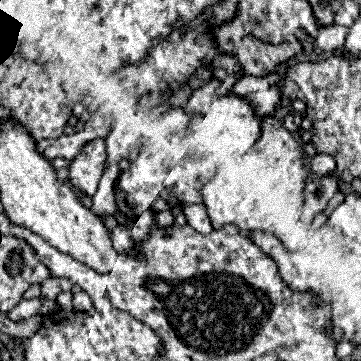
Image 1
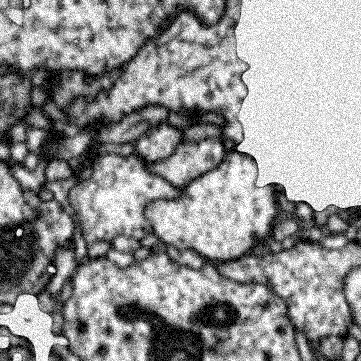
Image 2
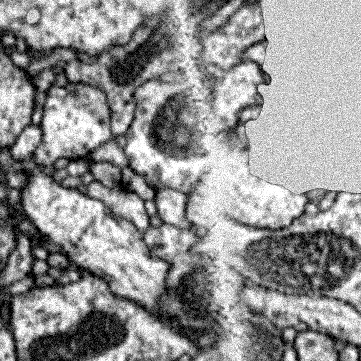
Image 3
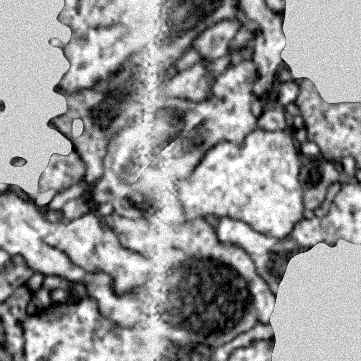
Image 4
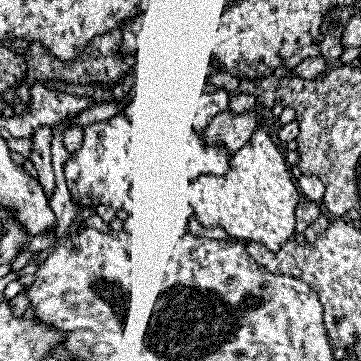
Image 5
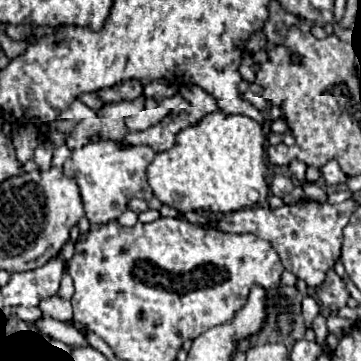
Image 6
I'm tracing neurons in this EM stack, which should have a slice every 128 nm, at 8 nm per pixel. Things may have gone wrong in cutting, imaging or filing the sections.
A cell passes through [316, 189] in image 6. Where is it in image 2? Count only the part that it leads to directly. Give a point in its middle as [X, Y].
[333, 242]

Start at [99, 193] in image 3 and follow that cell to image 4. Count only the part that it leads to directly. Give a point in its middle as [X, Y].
[133, 234]

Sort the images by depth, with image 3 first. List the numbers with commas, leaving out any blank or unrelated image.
3, 4, 1, 5, 2, 6

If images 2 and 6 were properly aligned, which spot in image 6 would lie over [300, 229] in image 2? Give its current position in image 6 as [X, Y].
[301, 187]

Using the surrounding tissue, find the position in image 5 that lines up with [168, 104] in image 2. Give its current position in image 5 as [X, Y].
[209, 81]

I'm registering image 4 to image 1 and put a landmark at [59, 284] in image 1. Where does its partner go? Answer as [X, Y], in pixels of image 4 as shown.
[51, 280]

